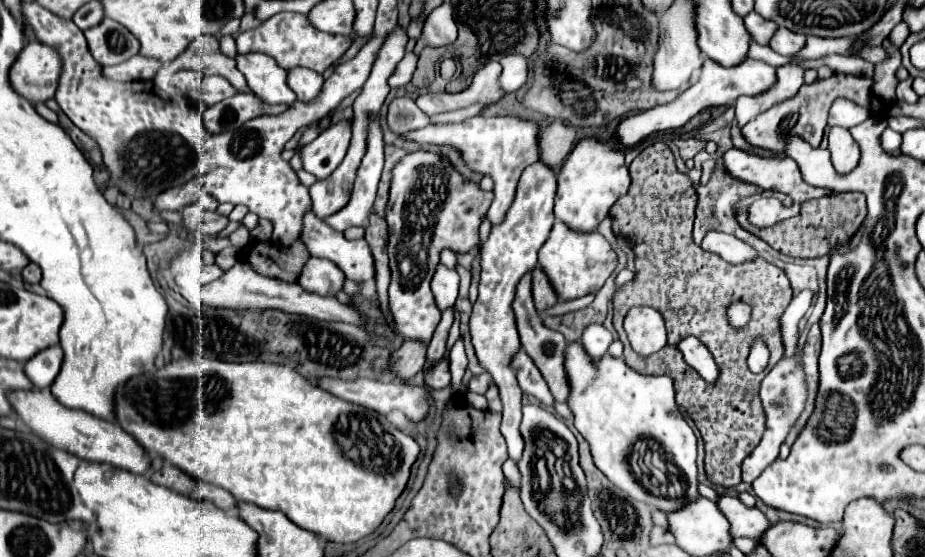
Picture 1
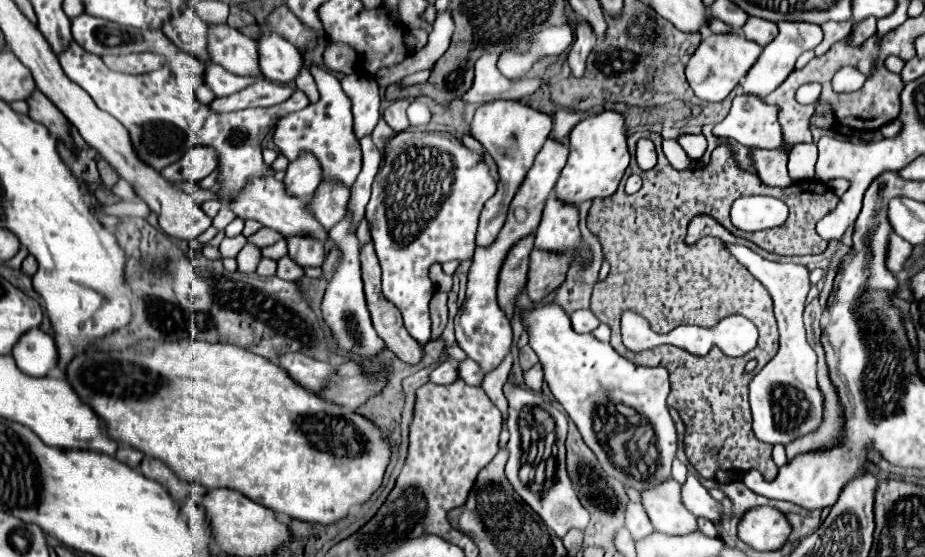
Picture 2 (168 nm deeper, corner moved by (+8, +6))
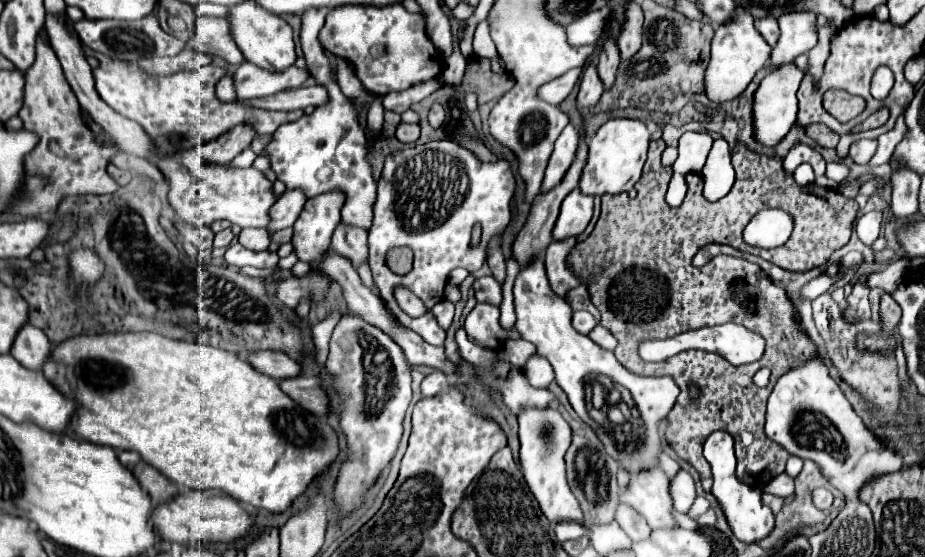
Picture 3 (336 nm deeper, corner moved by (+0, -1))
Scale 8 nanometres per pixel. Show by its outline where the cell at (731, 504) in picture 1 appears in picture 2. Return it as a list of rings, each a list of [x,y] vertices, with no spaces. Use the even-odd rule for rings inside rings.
[[[692,473],[686,475],[686,483],[682,485],[680,499],[682,499],[682,505],[690,513],[696,513],[698,517],[706,517],[712,523],[720,519],[720,513],[722,513],[720,503],[708,495],[708,491],[702,487],[702,483]]]

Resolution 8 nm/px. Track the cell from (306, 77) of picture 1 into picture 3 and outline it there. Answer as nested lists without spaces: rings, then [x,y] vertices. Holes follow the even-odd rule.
[[[238,4],[236,8],[230,8],[228,22],[232,36],[248,62],[270,72],[284,72],[286,68],[294,66],[298,56],[294,50],[292,28],[280,16],[272,16],[270,12],[264,12],[264,8],[256,8],[256,4]]]

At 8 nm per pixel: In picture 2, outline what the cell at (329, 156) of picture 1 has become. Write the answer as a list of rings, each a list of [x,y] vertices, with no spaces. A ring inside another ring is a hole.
[[[300,155],[296,161],[288,165],[284,187],[294,197],[304,199],[316,191],[316,187],[320,185],[320,175],[322,175],[322,169],[318,161],[310,155]]]

